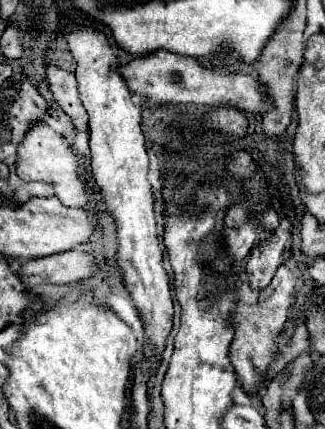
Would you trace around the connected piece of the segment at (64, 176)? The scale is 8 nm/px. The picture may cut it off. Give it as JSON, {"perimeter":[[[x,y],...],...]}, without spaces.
{"perimeter":[[[36,123],[30,133],[24,137],[18,159],[16,159],[16,173],[22,181],[48,181],[54,185],[56,197],[66,207],[92,207],[94,193],[86,187],[86,177],[78,169],[78,155],[70,147],[70,143],[56,131],[52,131],[46,123]]]}

